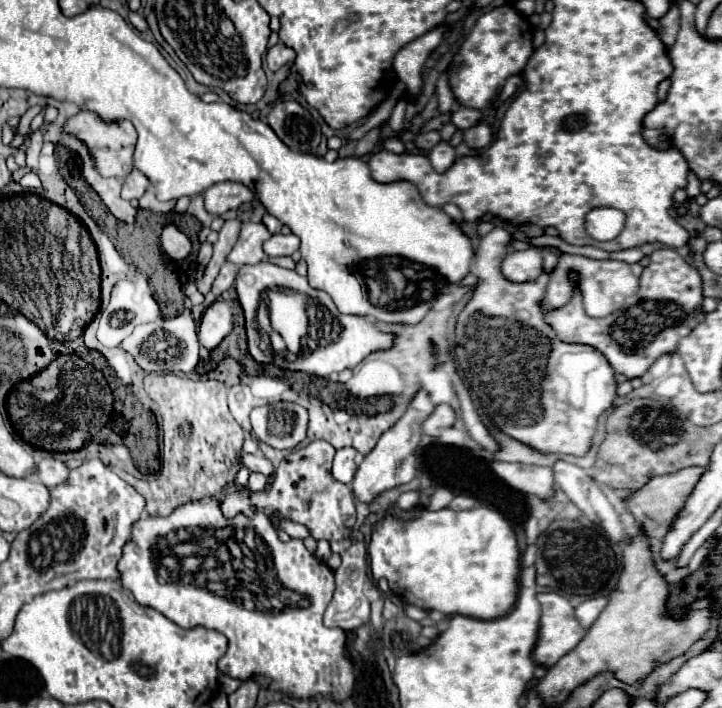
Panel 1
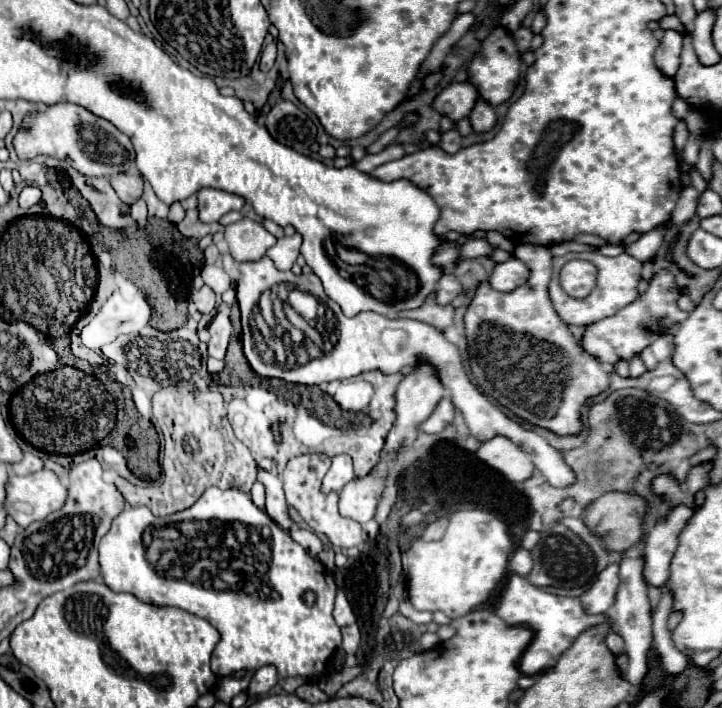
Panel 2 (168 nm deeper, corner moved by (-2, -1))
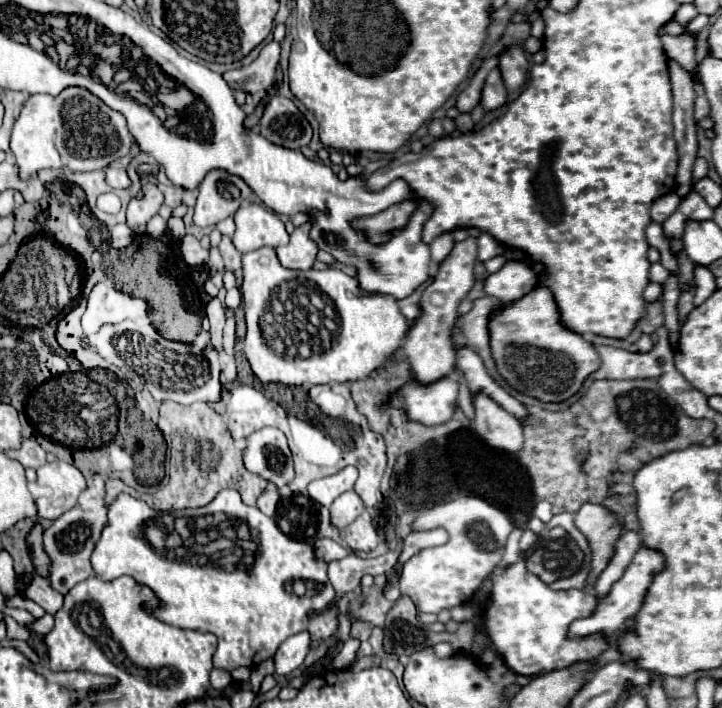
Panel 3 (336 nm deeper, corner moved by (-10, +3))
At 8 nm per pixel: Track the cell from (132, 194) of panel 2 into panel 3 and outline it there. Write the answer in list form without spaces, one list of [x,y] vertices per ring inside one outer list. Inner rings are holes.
[[[109,166],[107,168],[107,184],[111,188],[129,188],[131,180],[123,166]]]

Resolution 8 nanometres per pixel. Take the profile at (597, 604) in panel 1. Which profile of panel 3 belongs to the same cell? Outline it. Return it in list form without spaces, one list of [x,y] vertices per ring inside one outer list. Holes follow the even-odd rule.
[[[623,532],[621,534],[621,538],[617,540],[615,554],[613,554],[609,566],[601,572],[601,576],[595,582],[595,592],[597,592],[595,596],[599,600],[603,600],[603,596],[607,596],[611,586],[623,576],[623,572],[631,564],[633,556],[641,548],[641,544],[643,544],[643,536],[639,532]]]

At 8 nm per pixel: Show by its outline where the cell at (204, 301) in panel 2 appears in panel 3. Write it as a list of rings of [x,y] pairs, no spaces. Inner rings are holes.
[[[211,298],[205,306],[205,314],[211,322],[211,342],[217,350],[221,350],[221,330],[225,326],[225,308],[223,304],[219,302],[219,298]]]

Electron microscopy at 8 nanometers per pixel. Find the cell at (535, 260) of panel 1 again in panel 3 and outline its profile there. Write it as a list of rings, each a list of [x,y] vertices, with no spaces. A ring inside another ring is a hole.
[[[509,260],[501,270],[487,278],[485,292],[495,296],[499,302],[509,304],[525,296],[529,290],[533,290],[535,284],[537,276],[527,264],[519,260]]]

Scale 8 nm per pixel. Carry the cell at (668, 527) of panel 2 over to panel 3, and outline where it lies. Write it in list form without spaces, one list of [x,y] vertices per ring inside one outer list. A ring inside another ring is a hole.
[[[643,546],[635,558],[631,560],[629,568],[625,570],[623,578],[617,580],[611,588],[611,592],[607,594],[607,598],[603,598],[595,610],[595,614],[591,618],[583,618],[583,620],[577,620],[571,624],[569,628],[569,634],[571,636],[587,636],[587,634],[595,634],[595,632],[605,632],[607,636],[613,636],[615,632],[621,632],[623,630],[623,622],[629,618],[629,616],[635,616],[639,612],[639,608],[643,606],[645,602],[645,594],[647,594],[647,588],[651,586],[651,580],[665,568],[665,556],[661,550],[655,550],[655,548],[647,548]]]

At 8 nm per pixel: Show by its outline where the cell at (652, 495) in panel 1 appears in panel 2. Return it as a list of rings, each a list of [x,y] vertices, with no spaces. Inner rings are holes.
[[[609,492],[609,494],[603,494],[601,498],[593,500],[583,510],[583,522],[591,530],[591,534],[595,534],[597,538],[601,538],[605,550],[609,554],[615,554],[619,558],[625,550],[629,550],[633,544],[637,544],[641,540],[645,508],[647,508],[647,502],[641,496],[621,494],[621,492]]]

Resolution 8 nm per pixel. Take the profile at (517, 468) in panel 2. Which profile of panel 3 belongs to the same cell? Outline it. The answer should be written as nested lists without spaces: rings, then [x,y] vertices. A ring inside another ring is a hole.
[[[479,394],[473,402],[475,406],[475,432],[493,450],[503,450],[509,454],[519,454],[523,448],[523,426],[507,410],[499,408],[489,396]]]

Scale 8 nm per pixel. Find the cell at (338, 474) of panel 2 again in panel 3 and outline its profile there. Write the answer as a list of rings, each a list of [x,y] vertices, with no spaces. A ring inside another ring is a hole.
[[[345,466],[343,470],[335,472],[331,476],[313,480],[309,484],[309,496],[315,498],[323,506],[331,506],[337,496],[341,496],[343,492],[353,488],[355,480],[357,480],[357,468],[355,466]]]

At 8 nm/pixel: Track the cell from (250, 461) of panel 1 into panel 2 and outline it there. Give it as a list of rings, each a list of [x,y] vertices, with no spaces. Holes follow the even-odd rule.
[[[259,470],[257,480],[265,486],[267,490],[267,506],[265,512],[285,530],[289,530],[293,526],[293,520],[287,512],[287,502],[285,502],[285,494],[283,494],[283,484],[279,480],[277,474],[267,472],[267,470]]]

